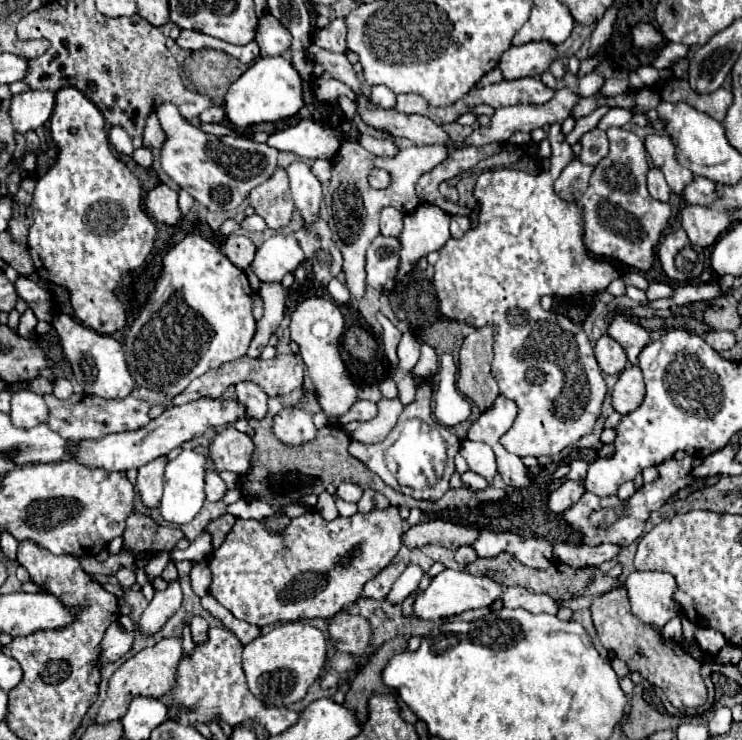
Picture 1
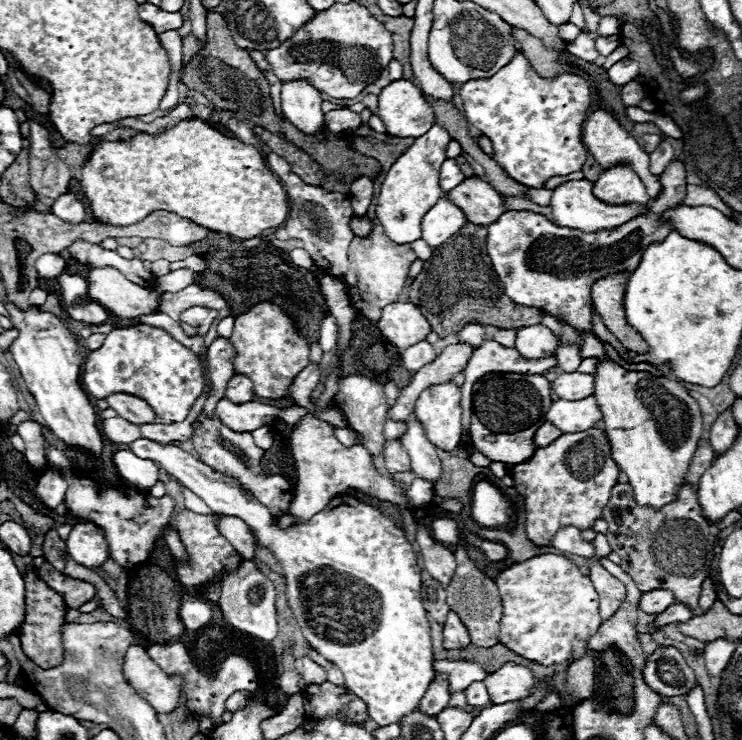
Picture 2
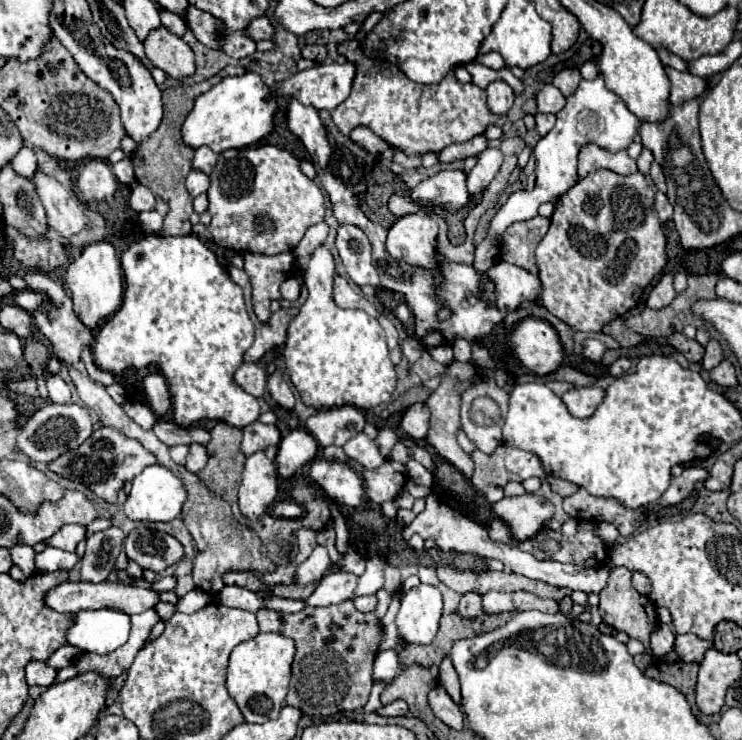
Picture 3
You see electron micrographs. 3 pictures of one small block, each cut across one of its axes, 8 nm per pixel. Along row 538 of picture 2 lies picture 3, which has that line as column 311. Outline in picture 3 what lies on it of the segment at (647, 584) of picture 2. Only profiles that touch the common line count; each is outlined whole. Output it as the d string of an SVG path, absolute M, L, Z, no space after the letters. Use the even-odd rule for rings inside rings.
M344 600L340 604L326 606L326 608L306 606L296 614L258 610L256 616L258 616L260 632L276 632L286 638L292 638L296 644L296 656L292 662L294 680L290 680L290 688L288 688L288 694L284 700L288 706L294 706L302 714L314 716L314 718L316 716L326 718L336 712L344 712L344 710L352 712L352 710L360 710L366 706L368 696L370 696L370 688L372 688L372 664L376 658L380 632L382 632L380 620L372 612L362 614L354 608L352 600Z

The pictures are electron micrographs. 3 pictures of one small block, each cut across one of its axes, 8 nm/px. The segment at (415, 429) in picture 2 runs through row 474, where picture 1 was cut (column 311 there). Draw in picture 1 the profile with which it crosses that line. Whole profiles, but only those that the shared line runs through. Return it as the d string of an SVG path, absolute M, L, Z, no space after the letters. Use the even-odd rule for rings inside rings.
M282 408L274 416L274 436L288 446L298 446L314 440L316 428L312 416L300 408Z

